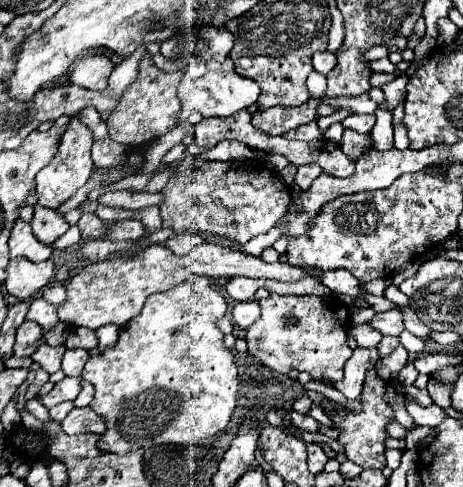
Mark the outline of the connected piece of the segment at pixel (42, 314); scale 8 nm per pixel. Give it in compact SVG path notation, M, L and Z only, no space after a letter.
M37 298L33 300L33 304L29 306L29 312L27 312L27 318L25 320L31 320L31 322L37 322L41 326L41 338L45 336L47 330L55 328L55 324L59 322L57 318L57 306L45 302L43 298Z

